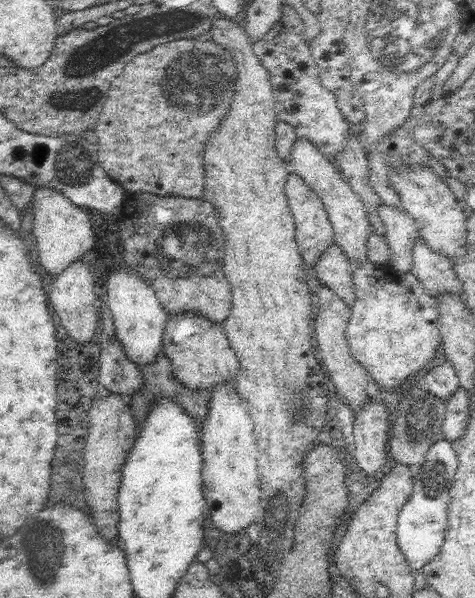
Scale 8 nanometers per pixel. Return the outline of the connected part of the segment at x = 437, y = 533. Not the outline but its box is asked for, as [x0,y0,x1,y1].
[397,438,458,571]

